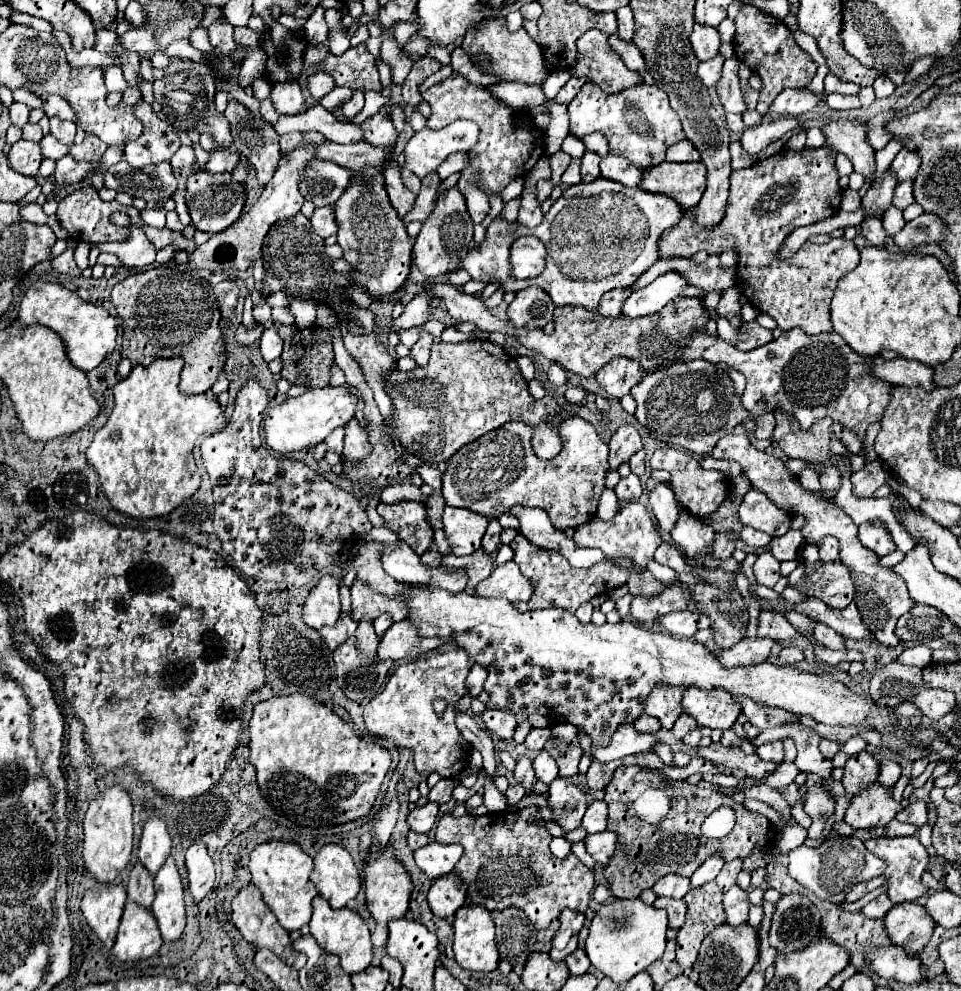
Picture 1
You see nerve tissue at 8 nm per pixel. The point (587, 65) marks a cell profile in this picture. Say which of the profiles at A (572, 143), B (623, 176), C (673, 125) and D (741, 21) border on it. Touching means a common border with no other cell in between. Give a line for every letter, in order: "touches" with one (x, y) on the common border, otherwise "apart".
A: apart
B: apart
C: touches (611, 93)
D: apart

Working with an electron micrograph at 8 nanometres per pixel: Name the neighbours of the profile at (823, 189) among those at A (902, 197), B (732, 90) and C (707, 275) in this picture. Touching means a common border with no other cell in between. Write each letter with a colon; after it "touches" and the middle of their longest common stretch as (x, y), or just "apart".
A: apart
B: apart
C: touches (675, 258)

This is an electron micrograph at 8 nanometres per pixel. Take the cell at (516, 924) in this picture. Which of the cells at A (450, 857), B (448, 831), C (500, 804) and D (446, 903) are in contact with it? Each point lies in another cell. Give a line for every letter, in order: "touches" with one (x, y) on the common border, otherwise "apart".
A: apart
B: touches (526, 916)
C: apart
D: apart

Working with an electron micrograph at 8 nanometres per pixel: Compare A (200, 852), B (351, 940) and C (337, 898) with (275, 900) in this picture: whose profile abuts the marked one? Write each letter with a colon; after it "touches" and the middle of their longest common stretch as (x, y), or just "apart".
A: apart
B: touches (311, 908)
C: touches (311, 878)

